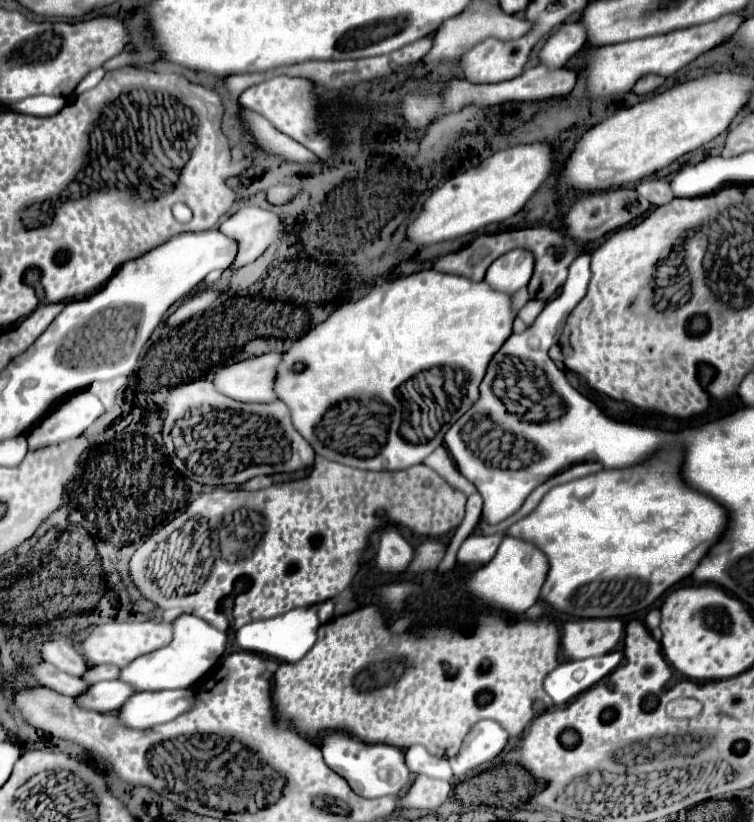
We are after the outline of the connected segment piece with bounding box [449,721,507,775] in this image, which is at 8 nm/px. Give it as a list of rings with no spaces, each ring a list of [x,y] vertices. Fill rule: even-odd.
[[[479,721],[477,725],[471,727],[469,735],[463,741],[461,751],[453,759],[449,759],[453,773],[463,775],[473,767],[491,761],[503,751],[505,743],[507,743],[507,735],[499,723]]]

